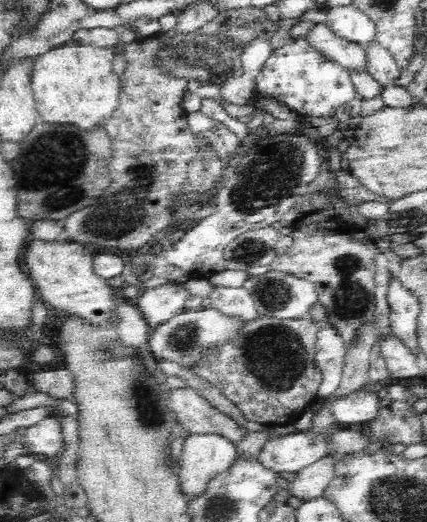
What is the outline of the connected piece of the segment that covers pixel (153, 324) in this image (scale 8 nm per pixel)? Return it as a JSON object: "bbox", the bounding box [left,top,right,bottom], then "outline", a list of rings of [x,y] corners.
{"bbox":[136,281,189,332],"outline":[[[172,281],[141,291],[136,308],[144,315],[152,332],[186,311],[185,300],[189,292],[183,284],[184,282]]]}

